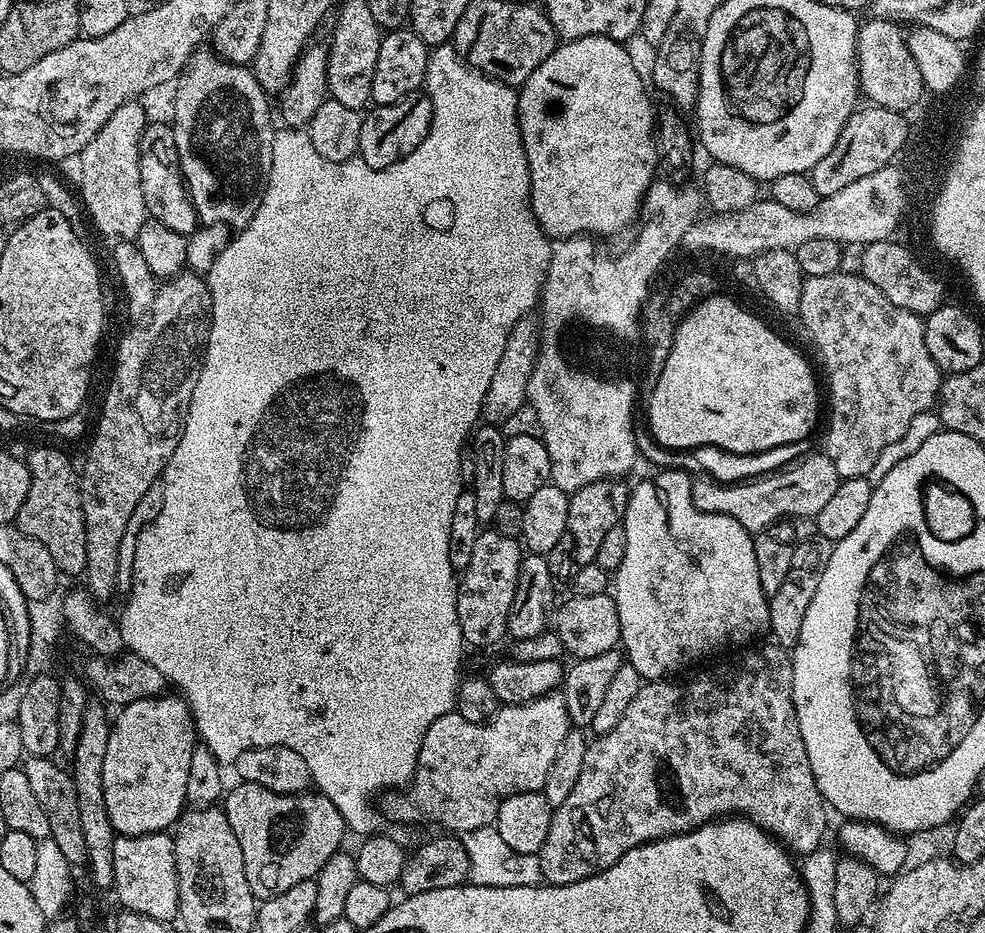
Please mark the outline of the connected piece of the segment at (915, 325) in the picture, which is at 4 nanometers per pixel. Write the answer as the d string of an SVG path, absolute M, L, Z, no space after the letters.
M842 271L805 279L798 316L804 319L828 375L832 417L823 455L834 462L841 478L867 477L878 454L902 438L914 417L937 403L942 373L926 350L924 320L894 306L864 276Z

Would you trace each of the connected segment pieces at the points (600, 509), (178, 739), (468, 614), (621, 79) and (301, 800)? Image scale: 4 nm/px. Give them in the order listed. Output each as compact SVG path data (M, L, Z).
M620 478L599 480L598 482L590 482L590 486L582 486L577 492L569 495L570 514L566 514L566 534L562 534L562 538L558 538L558 546L554 546L554 550L547 555L553 581L570 582L574 578L574 574L578 574L578 570L582 570L582 566L595 561L598 545L602 542L602 538L606 538L606 534L615 524L621 523L624 515L624 508L628 504L630 491L629 485L626 486L624 483L625 481Z
M179 694L168 695L151 696L145 700L125 704L117 711L120 712L117 716L115 713L114 719L111 721L112 733L110 734L110 742L106 746L106 762L102 766L102 794L106 794L106 814L110 814L110 822L114 826L114 830L121 836L141 836L142 834L171 829L179 820L181 812L185 811L186 808L186 786L190 771L190 754L194 754L196 749L198 733L187 700Z
M484 530L477 535L470 566L462 570L456 593L458 626L469 649L492 648L508 636L510 602L514 602L521 559L522 544L519 539L506 537L495 530Z
M605 36L561 43L519 89L518 118L530 170L532 209L542 230L553 241L587 235L604 238L600 236L612 236L627 224L635 225L648 188L657 179L654 107L631 54L624 48L627 47L621 41Z
M240 782L237 785L237 788L229 787L227 789L226 795L222 800L222 807L226 818L230 822L230 830L234 830L234 838L238 838L238 846L242 846L242 862L246 870L246 882L250 882L250 890L256 895L257 901L269 900L278 894L286 894L286 890L290 890L290 886L298 886L298 882L315 878L322 870L322 866L326 866L326 862L330 862L332 855L341 851L343 844L340 843L343 842L344 836L346 837L346 825L342 814L338 814L338 806L334 806L334 802L330 802L330 798L321 796L315 790L298 792L296 795L291 796L290 794L278 794L274 790L266 790L257 784Z

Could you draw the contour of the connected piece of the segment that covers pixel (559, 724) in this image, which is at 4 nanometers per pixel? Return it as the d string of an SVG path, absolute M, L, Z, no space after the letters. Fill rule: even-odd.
M560 694L543 696L525 704L503 705L486 724L466 722L466 718L455 710L442 714L442 718L426 730L410 787L401 792L391 791L387 795L389 798L384 804L388 816L392 820L405 820L408 824L415 820L429 820L432 824L441 824L444 827L441 829L448 834L463 834L489 827L506 798L543 789L546 774L550 774L550 766L558 755L558 746L562 746L562 738L566 738L569 727L566 702Z

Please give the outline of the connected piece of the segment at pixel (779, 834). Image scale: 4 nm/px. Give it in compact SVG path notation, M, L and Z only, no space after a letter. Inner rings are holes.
M768 642L765 648L753 647L734 664L728 664L721 672L713 676L704 676L701 680L692 680L689 684L671 684L671 679L644 682L634 695L634 700L609 733L593 739L586 750L586 758L582 758L582 774L578 774L578 782L574 782L574 790L566 797L562 806L555 808L550 822L550 834L546 834L546 842L539 850L540 865L544 880L549 884L573 884L579 880L590 878L618 862L622 854L634 850L643 844L661 840L667 836L677 836L683 832L693 832L703 824L710 824L717 818L728 818L733 814L746 820L753 820L764 829L769 836L775 836L789 853L803 858L825 843L824 835L828 832L829 809L824 803L824 795L818 790L818 782L814 778L814 770L810 770L810 758L806 754L806 742L802 742L802 730L798 726L796 707L794 706L794 670L789 649L780 647L775 642Z

